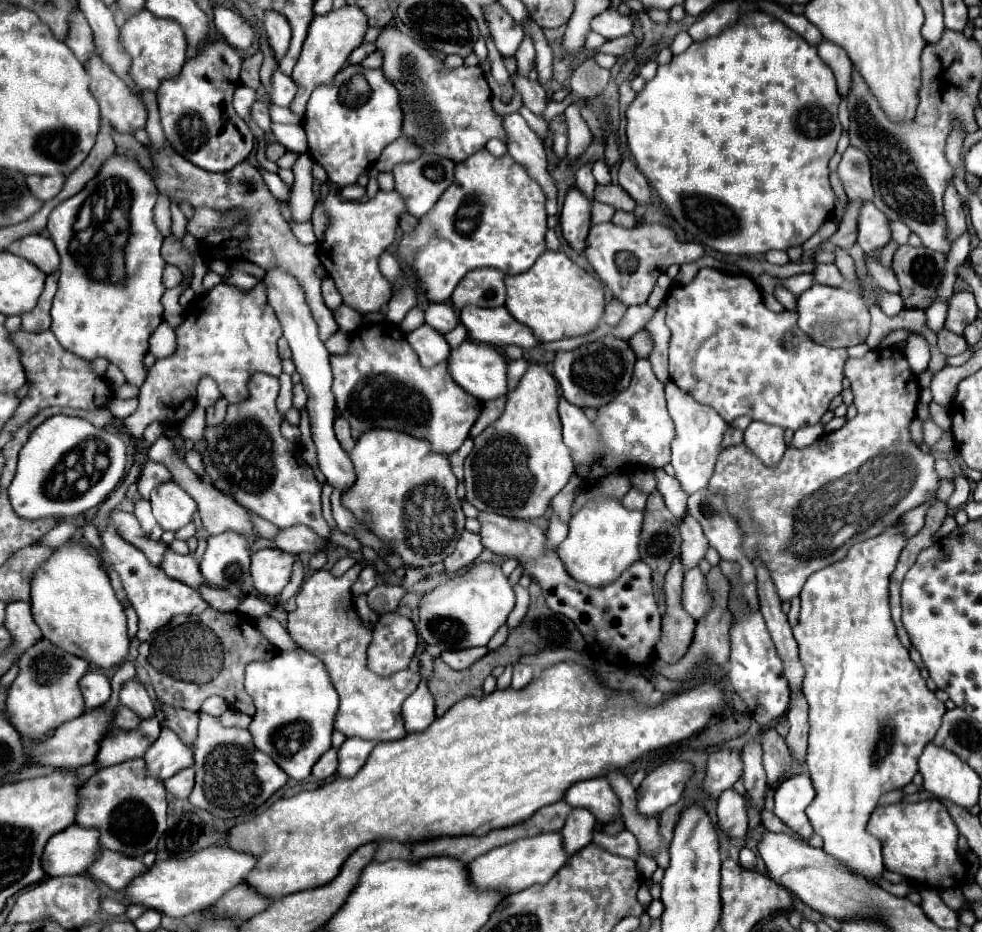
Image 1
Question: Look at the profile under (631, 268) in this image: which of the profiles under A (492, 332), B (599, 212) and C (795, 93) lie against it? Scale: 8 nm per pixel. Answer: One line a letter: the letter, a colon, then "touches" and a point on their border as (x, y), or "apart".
A: apart
B: touches (601, 223)
C: touches (697, 241)

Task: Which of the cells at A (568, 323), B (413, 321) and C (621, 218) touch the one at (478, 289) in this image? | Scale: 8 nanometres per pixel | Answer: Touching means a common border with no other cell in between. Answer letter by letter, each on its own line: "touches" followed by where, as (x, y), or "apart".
A: touches (505, 290)
B: apart
C: apart

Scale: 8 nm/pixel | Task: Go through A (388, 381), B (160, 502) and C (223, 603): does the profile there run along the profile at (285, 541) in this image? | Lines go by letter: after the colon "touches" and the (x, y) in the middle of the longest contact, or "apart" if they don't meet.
A: apart
B: apart
C: apart

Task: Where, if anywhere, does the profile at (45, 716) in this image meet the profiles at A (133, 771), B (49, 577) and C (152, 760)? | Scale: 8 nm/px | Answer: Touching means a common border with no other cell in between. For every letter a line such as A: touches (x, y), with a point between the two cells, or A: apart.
A: apart
B: touches (67, 650)
C: apart

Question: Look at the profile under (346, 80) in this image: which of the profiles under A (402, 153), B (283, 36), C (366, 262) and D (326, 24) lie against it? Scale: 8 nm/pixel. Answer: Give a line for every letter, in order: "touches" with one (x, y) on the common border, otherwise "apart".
A: touches (384, 148)
B: apart
C: touches (333, 183)
D: touches (321, 85)

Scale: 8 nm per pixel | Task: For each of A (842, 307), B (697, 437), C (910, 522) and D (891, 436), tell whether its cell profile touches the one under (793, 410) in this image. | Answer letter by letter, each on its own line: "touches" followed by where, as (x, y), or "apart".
A: touches (812, 339)
B: touches (698, 401)
C: apart
D: touches (844, 366)

